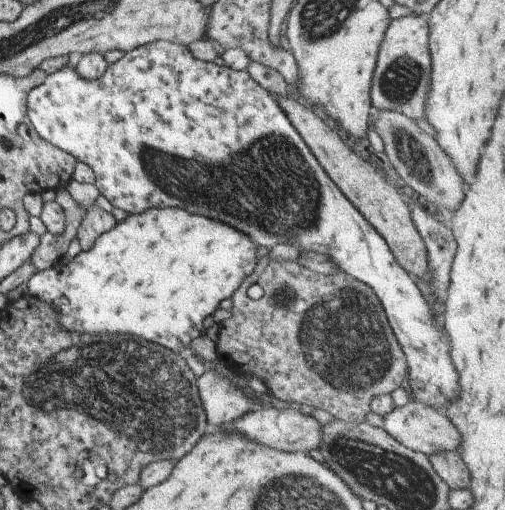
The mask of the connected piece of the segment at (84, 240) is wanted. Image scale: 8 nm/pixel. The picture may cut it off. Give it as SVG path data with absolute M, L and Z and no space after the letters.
M95 205L88 207L76 233L81 251L87 251L99 235L109 231L115 224L109 212Z

